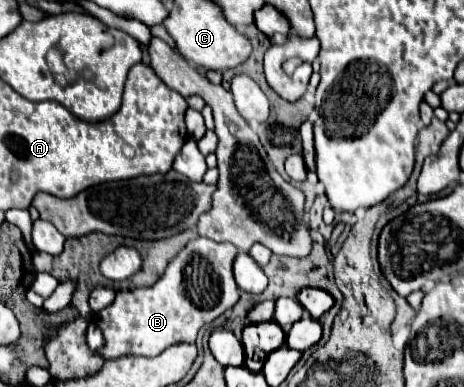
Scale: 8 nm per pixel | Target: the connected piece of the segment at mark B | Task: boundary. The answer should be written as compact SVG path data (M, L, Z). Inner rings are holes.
M199 236L171 260L157 284L117 292L115 302L97 312L97 326L105 336L105 348L99 354L105 360L125 354L151 358L173 344L195 342L203 324L213 322L239 300L239 288L231 272L235 256L237 248L233 244L217 244Z

